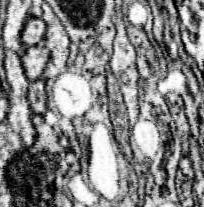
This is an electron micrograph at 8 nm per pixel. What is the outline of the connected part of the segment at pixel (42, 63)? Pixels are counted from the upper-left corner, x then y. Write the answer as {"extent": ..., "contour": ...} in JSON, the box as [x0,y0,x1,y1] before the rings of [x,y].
{"extent":[22,44,50,82],"contour":[[[38,44],[38,46],[26,48],[26,54],[22,56],[22,66],[24,66],[26,76],[28,76],[30,82],[34,82],[42,76],[48,60],[50,60],[50,52],[48,52],[46,46]]]}

